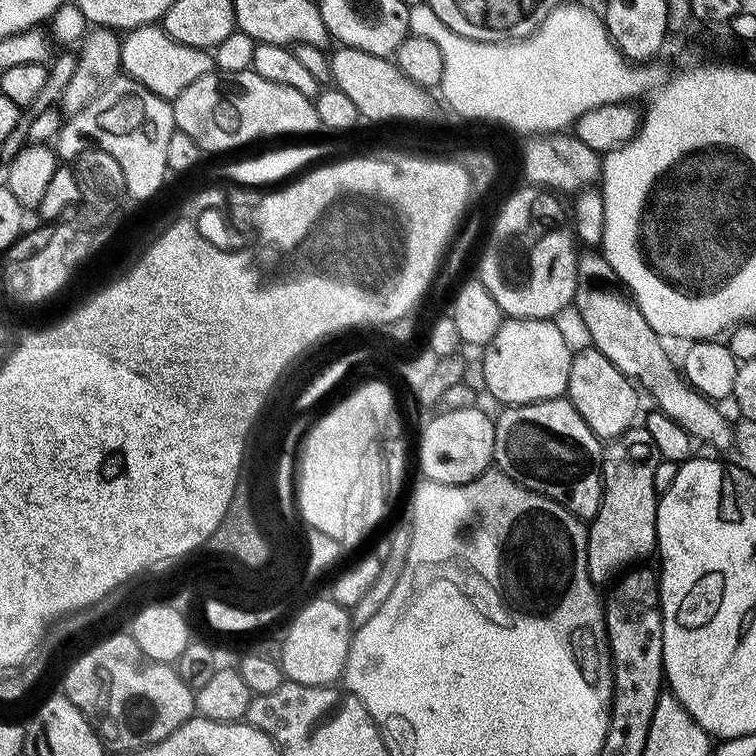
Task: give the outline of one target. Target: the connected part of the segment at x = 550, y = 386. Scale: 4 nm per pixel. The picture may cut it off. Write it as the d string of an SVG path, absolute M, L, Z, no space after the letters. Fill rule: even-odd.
M505 319L482 352L487 395L501 400L504 406L533 404L539 400L563 397L568 390L573 355L558 326L551 319Z

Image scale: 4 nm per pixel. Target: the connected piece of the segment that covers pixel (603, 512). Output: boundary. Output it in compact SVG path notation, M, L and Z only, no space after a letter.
M640 427L627 428L602 452L600 505L598 514L586 528L588 534L586 566L593 584L597 586L607 585L629 566L643 561L640 560L643 556L648 556L651 552L653 555L657 551L656 467L660 464L660 448L656 445L651 430Z

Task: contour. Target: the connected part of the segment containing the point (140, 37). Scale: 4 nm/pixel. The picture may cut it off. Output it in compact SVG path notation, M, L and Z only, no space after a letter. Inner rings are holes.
M159 23L131 29L121 39L120 45L120 66L123 75L136 80L142 86L146 86L146 90L169 102L175 100L178 94L182 94L182 90L186 90L190 82L198 82L198 78L202 78L214 68L214 56L211 51L176 41Z

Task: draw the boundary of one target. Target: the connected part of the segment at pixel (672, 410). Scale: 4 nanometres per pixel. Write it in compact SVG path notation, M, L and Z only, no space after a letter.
M586 250L577 257L575 298L572 304L584 319L584 324L590 332L591 345L596 347L600 353L606 355L606 358L609 358L610 362L613 362L614 366L617 366L625 377L642 388L644 386L658 402L661 410L672 421L676 422L685 431L684 433L704 440L715 451L724 450L726 452L731 449L735 433L733 423L728 422L713 401L706 399L699 392L689 387L687 381L681 376L679 369L674 368L671 358L662 346L664 344L663 339L646 322L645 316L638 310L635 301L628 296L625 289L618 283L613 267L610 266L609 260L603 256L603 253L596 250Z

